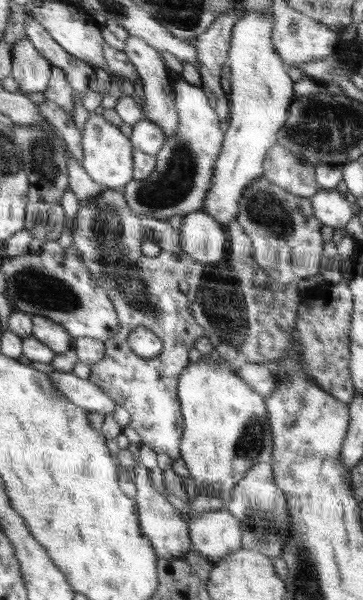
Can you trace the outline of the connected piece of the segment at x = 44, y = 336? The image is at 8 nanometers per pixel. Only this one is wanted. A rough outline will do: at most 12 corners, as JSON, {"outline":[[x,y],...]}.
{"outline":[[31,315],[31,335],[56,355],[70,350],[73,336],[57,322]]}

